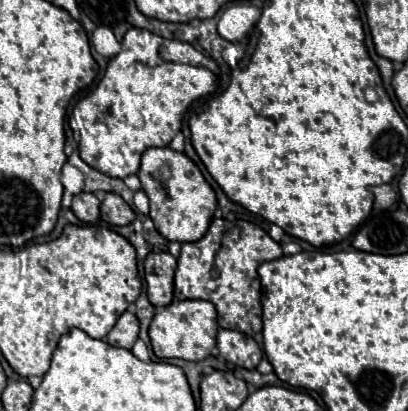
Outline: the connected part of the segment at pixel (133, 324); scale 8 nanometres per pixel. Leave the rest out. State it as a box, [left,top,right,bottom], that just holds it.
[106,312,140,348]

